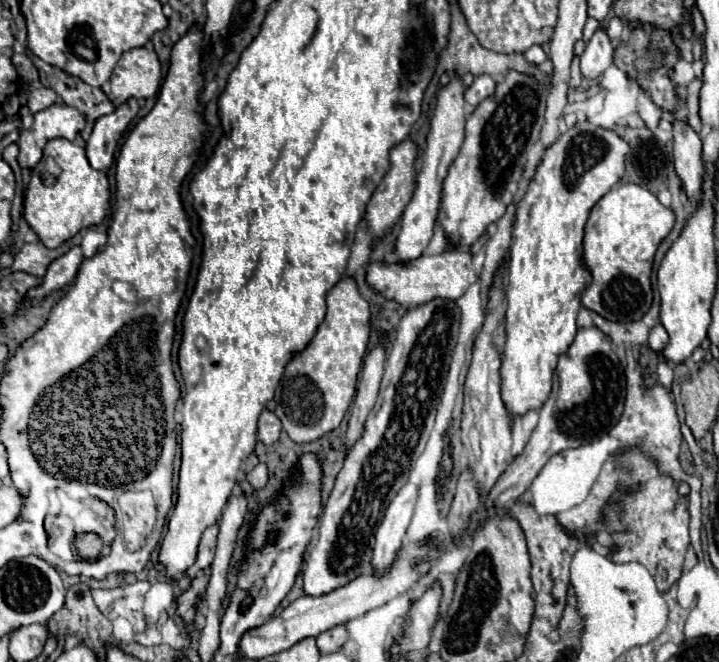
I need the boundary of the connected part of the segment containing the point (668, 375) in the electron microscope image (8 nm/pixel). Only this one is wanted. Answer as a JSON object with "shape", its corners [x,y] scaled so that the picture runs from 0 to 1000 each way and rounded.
{"shape":[[[925,544],[917,547],[914,553],[914,574],[919,577],[919,583],[925,583],[928,589],[933,589],[933,577],[936,577],[936,559],[930,556],[930,550]]]}

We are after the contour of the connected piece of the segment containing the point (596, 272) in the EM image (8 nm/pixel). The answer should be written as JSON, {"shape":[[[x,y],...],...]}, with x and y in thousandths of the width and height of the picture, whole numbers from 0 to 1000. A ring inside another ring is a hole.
{"shape":[[[861,278],[822,317],[811,356],[811,396],[822,411],[822,432],[808,444],[808,459],[853,486],[892,483],[905,462],[905,408],[919,363],[933,350],[939,323],[900,284]]]}

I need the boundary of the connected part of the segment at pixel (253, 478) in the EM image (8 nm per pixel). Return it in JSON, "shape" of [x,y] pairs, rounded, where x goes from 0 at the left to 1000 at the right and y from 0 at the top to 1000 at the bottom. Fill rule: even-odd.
{"shape":[[[360,701],[360,704],[355,704],[349,713],[344,713],[344,716],[341,716],[341,725],[344,725],[355,740],[369,737],[369,731],[371,731],[371,707],[369,707],[369,701]]]}

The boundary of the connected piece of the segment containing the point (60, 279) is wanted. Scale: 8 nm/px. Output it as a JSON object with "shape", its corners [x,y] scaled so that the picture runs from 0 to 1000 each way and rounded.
{"shape":[[[102,372],[93,384],[88,384],[85,390],[79,390],[79,393],[71,396],[71,402],[65,405],[65,414],[63,414],[60,426],[40,441],[40,450],[57,453],[57,450],[63,450],[65,441],[82,438],[82,435],[93,432],[96,426],[102,426],[104,414],[107,414],[107,405],[110,405],[113,396],[115,396],[113,375]]]}

